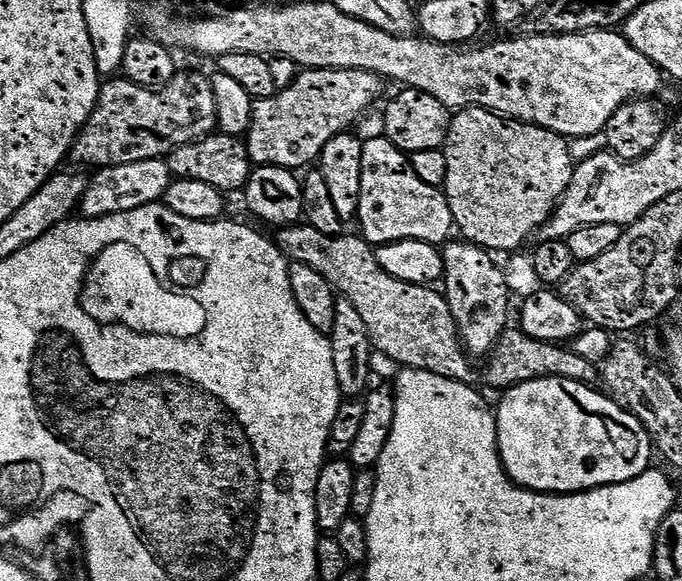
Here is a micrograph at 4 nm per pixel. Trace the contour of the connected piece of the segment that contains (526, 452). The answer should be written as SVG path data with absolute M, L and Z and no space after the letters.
M566 375L546 376L514 385L502 397L500 409L494 412L496 443L500 446L500 461L508 476L521 488L545 494L571 494L630 482L653 467L652 440L642 422L618 406L599 387L569 379Z

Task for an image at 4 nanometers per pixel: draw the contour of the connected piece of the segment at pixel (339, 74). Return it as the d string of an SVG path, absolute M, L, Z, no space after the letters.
M310 68L299 73L293 84L279 89L268 100L256 100L252 126L246 136L248 155L257 165L276 165L279 168L299 170L307 164L319 161L326 142L347 133L348 128L384 92L385 81L376 73L366 70L346 70L345 68Z

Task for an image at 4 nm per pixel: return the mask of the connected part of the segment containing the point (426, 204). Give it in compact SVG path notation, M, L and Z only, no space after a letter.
M380 134L373 140L364 140L359 224L364 239L373 246L393 244L399 240L444 246L448 235L454 232L448 197L441 189L426 186L426 182L414 174L411 159L392 147L391 142Z

